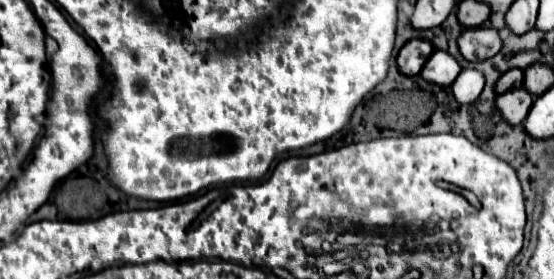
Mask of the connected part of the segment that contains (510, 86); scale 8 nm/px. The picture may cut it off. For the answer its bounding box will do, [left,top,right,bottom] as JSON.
[495,68,523,94]

